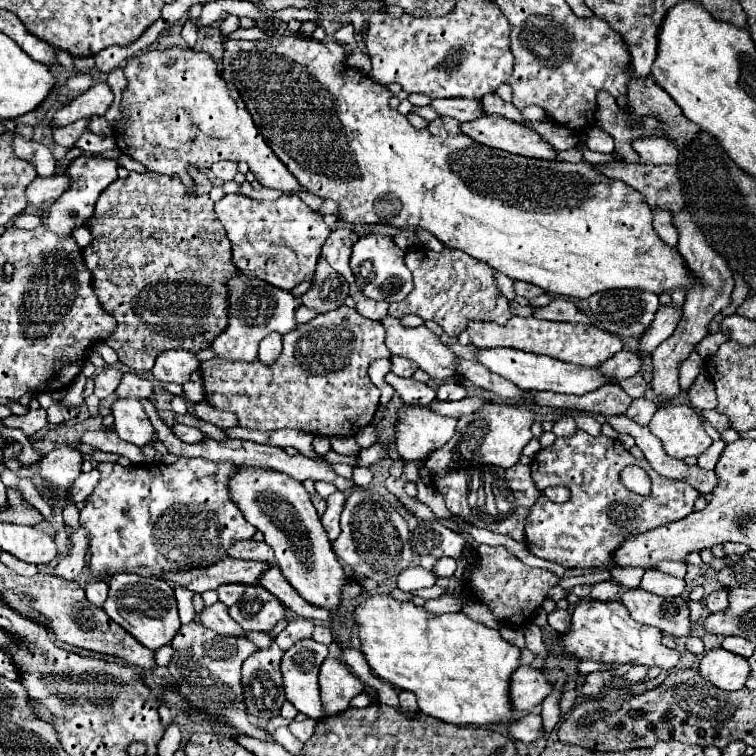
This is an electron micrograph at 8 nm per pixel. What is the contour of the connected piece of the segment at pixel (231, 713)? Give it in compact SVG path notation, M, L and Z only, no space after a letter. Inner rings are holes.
M199 622L183 624L171 644L175 646L175 656L169 664L169 674L177 680L177 688L181 694L185 694L185 698L189 698L189 702L193 702L193 706L201 706L211 710L211 714L229 718L249 736L267 738L259 736L259 728L249 724L245 702L241 698L241 662L253 654L253 650L257 650L255 644L251 644L247 638L221 638Z

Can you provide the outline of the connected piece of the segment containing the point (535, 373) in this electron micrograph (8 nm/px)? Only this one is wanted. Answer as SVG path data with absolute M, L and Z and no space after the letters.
M515 348L475 350L473 356L487 370L511 380L523 390L553 390L553 392L565 392L565 394L587 394L609 382L609 378L605 378L597 368L577 368L577 366L569 366L567 362L557 362L549 356L529 354Z

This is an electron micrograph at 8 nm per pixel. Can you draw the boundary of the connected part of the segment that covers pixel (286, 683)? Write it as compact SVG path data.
M305 638L295 642L281 660L283 688L287 700L309 718L321 718L321 700L317 674L321 662L327 658L327 646Z

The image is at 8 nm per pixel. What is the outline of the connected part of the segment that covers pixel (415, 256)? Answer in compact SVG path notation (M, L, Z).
M419 246L417 252L407 254L407 268L413 272L415 288L405 300L389 306L389 316L421 316L423 320L437 322L449 336L459 336L465 330L465 322L471 320L489 320L505 324L513 316L509 300L501 296L501 290L497 288L497 272L485 266L485 262L471 258L461 250L443 248L441 252L433 252L429 248Z

